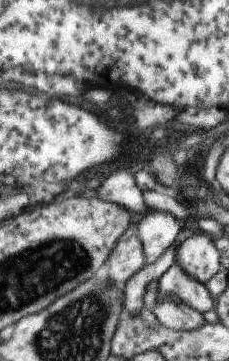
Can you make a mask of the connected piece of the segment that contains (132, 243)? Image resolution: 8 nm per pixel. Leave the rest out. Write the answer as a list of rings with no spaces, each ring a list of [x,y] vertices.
[[[126,233],[116,244],[108,261],[106,279],[111,284],[122,286],[148,264],[143,241],[139,236],[130,236]]]

